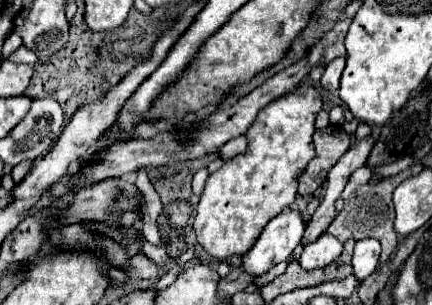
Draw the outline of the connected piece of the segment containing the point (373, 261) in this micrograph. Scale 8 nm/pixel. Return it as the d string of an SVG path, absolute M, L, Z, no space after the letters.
M360 239L356 241L354 247L354 257L352 257L352 267L354 275L364 281L370 273L374 273L376 265L380 259L380 245L374 239Z

